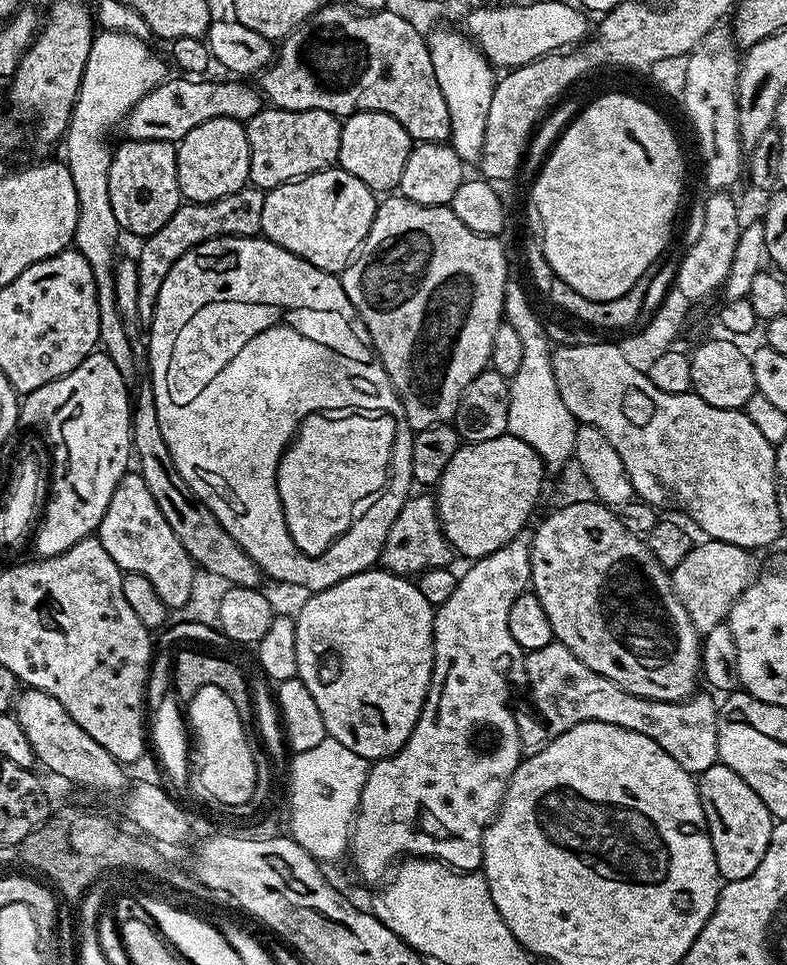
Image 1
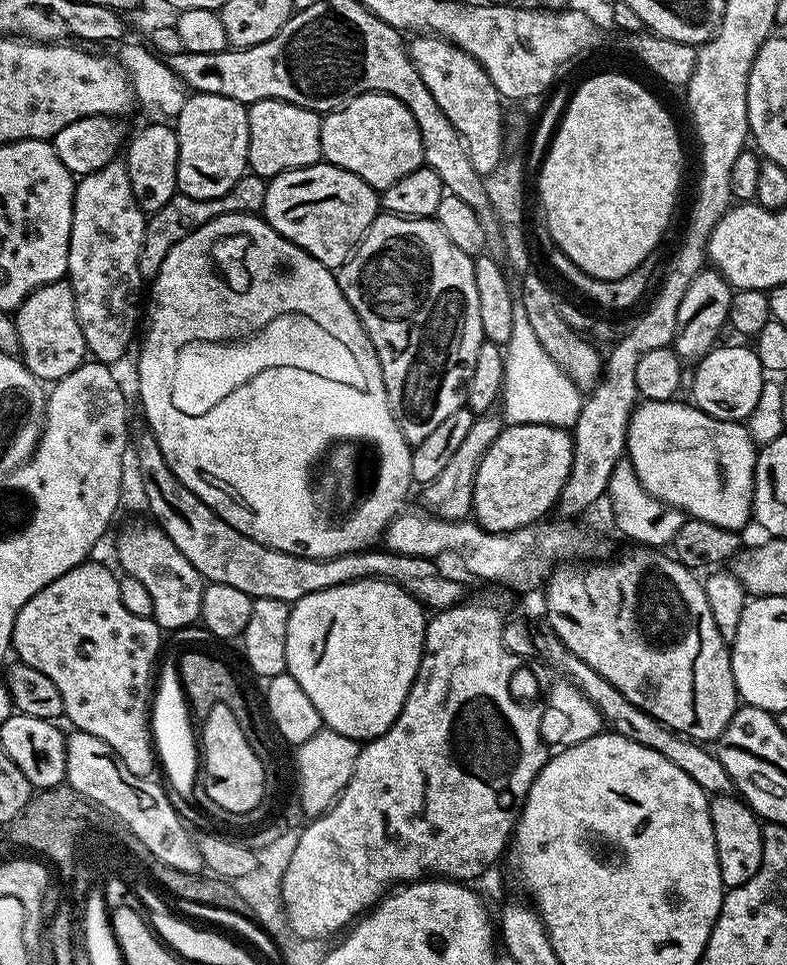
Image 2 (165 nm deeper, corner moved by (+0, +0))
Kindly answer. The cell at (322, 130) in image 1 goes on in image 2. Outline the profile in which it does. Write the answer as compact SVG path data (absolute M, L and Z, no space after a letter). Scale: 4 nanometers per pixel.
M259 100L247 105L247 109L248 167L253 173L271 178L283 172L321 163L321 113L294 106L285 100Z

